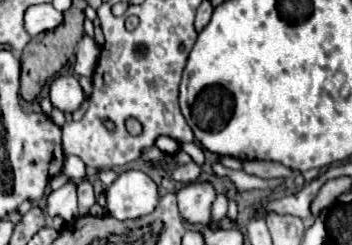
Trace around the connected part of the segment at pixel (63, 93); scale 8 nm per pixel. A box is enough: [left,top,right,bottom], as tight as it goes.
[48,74,84,112]

